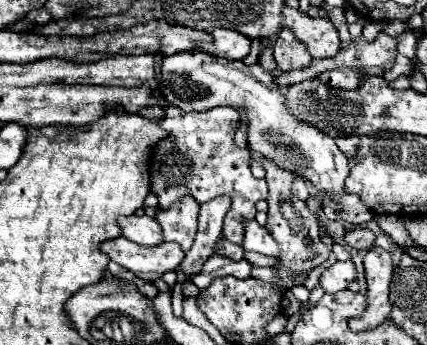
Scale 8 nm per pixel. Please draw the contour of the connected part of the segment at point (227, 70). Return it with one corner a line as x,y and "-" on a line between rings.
186,52
166,56
162,60
162,74
162,90
164,84
168,86
166,100
184,112
206,112
210,108
228,106
244,114
248,120
246,134
250,152
264,160
274,160
274,164
278,164
280,168
298,172
298,178
312,182
318,192
322,192
336,204
342,222
360,226
374,218
374,212
370,212
358,196
344,190
344,180
350,172
348,158
340,152
330,136
318,132
318,128
294,118
288,112
282,100
282,90
274,86
272,72
266,72
266,68
262,68
258,62
248,66
242,60
228,62
204,52

